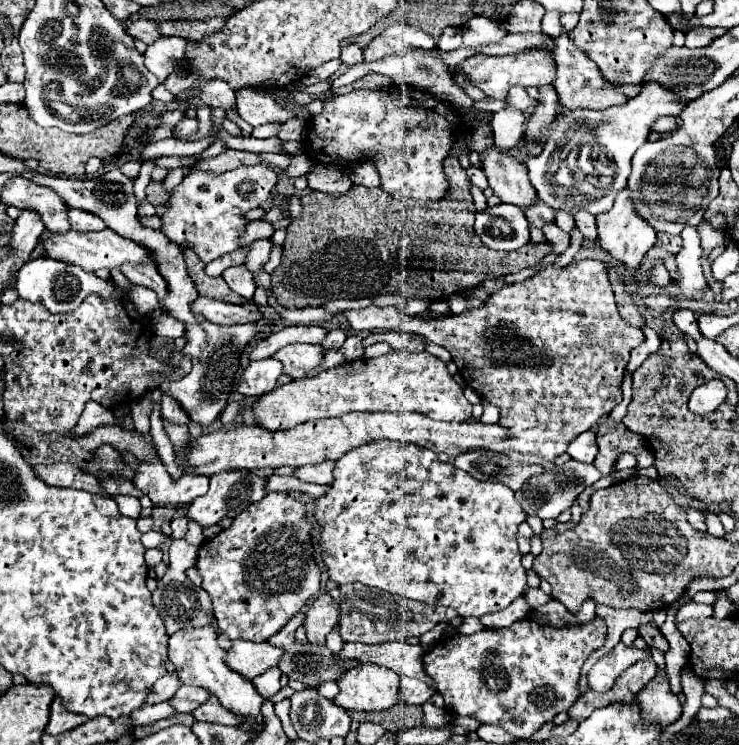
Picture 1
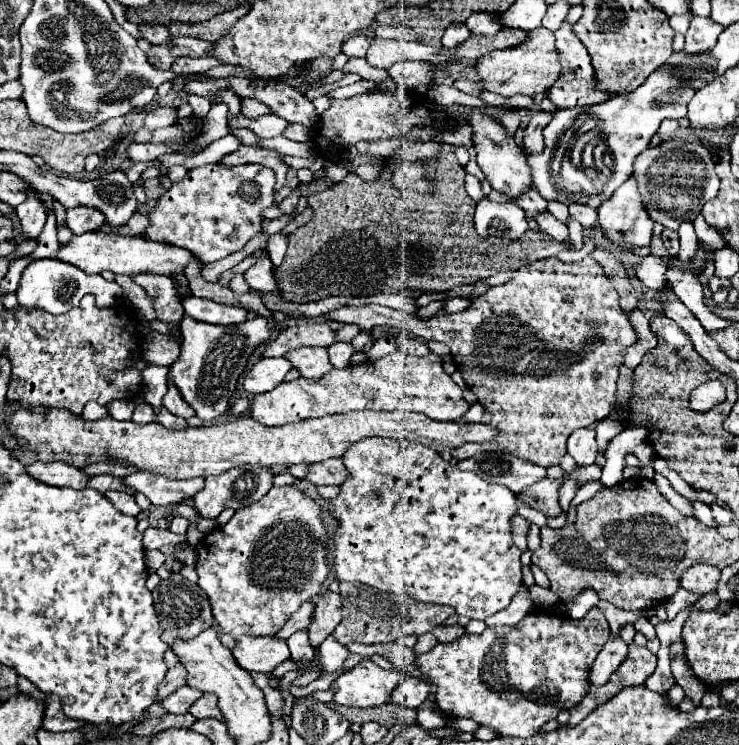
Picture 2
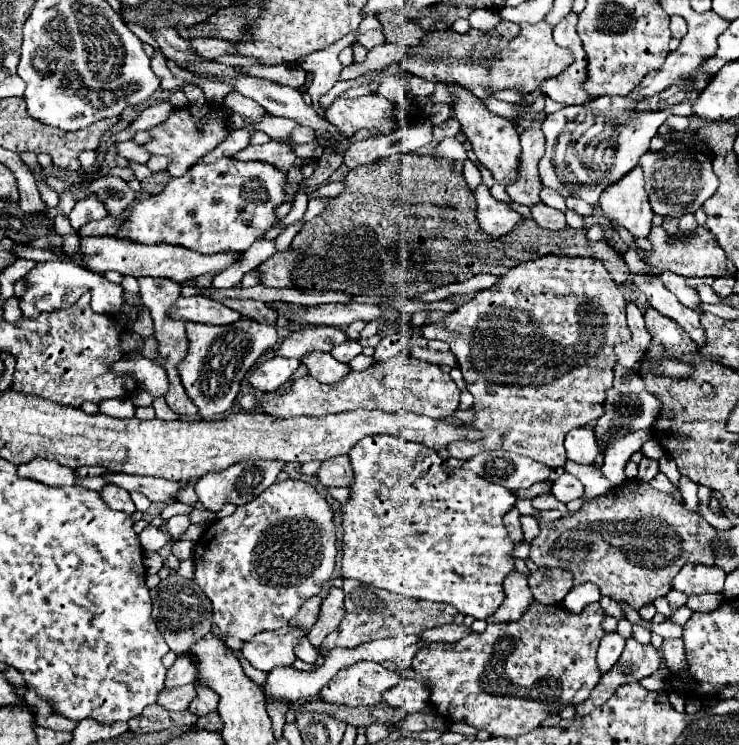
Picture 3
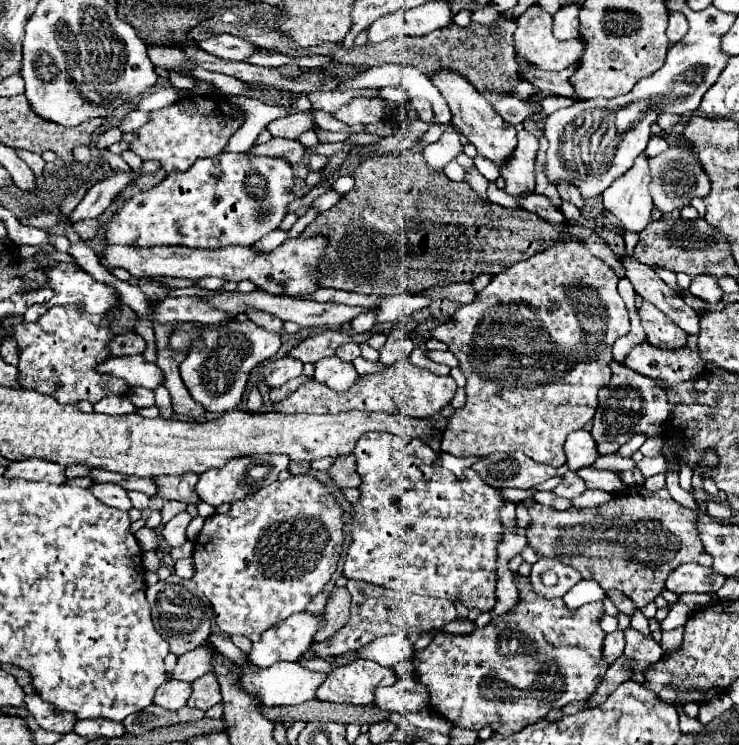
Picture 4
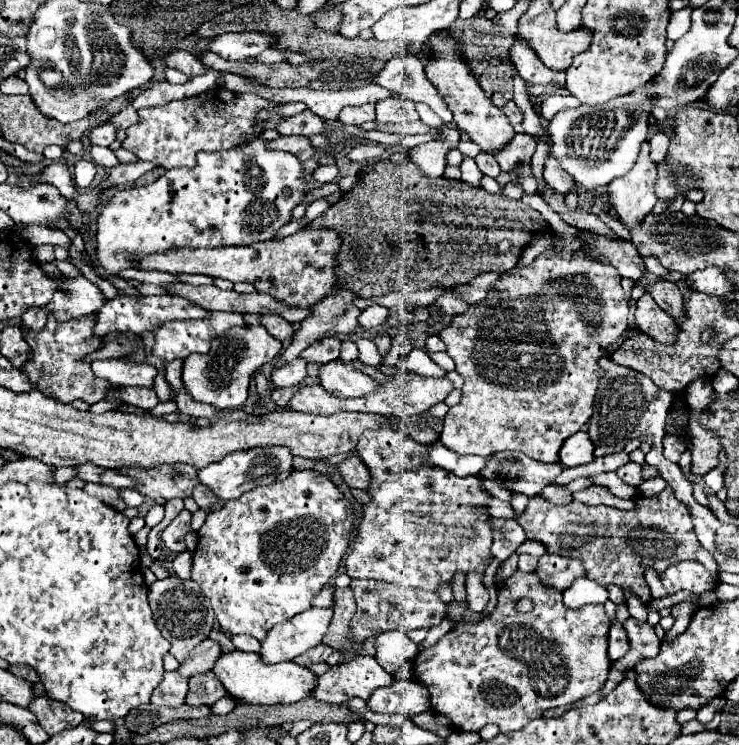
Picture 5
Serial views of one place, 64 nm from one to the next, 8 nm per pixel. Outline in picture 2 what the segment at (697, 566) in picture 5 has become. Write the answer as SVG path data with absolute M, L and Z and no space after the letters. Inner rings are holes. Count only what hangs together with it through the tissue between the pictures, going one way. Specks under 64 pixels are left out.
M696 564L696 568L688 568L688 572L684 572L684 576L680 578L680 588L694 594L716 592L720 574L720 568L712 568L710 564Z

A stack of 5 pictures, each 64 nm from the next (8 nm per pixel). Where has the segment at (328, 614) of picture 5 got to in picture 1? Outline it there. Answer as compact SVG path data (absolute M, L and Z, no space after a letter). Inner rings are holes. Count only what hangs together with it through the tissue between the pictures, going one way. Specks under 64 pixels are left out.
M234 640L232 648L228 650L226 662L232 670L252 680L270 670L272 666L276 666L280 662L280 656L284 656L284 650L272 646L270 642L256 644L248 640Z

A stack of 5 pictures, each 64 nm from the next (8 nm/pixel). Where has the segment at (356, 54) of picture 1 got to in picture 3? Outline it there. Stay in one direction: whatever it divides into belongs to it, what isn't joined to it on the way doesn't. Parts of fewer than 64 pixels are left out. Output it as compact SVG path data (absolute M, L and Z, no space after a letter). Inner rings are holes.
M374 28L374 30L368 30L366 34L358 36L358 42L364 44L366 48L372 48L372 46L378 46L384 42L384 28Z

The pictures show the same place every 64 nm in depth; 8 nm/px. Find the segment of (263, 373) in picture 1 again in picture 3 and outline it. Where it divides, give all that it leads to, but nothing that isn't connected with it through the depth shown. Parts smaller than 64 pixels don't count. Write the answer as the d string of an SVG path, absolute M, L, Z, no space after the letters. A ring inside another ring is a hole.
M280 356L270 358L252 372L250 384L262 392L278 390L286 380L290 380L290 376L296 372L298 366L300 360L296 358L280 358Z

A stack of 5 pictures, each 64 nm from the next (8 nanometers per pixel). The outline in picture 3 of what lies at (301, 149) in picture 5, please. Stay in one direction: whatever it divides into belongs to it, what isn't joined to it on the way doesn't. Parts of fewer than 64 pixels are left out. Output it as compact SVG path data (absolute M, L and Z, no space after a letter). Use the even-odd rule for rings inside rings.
M270 140L262 146L248 146L242 152L238 152L234 158L238 160L264 160L276 168L280 168L282 172L288 172L298 156L294 154L294 146L286 144L286 142L278 142L278 140Z

